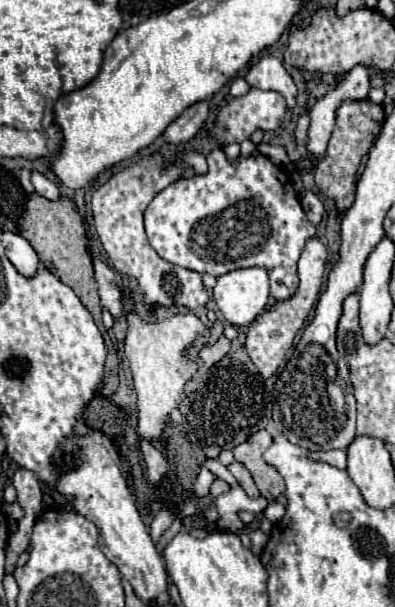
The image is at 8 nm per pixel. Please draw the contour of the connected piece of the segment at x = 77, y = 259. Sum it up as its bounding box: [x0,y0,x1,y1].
[20,193,118,397]

